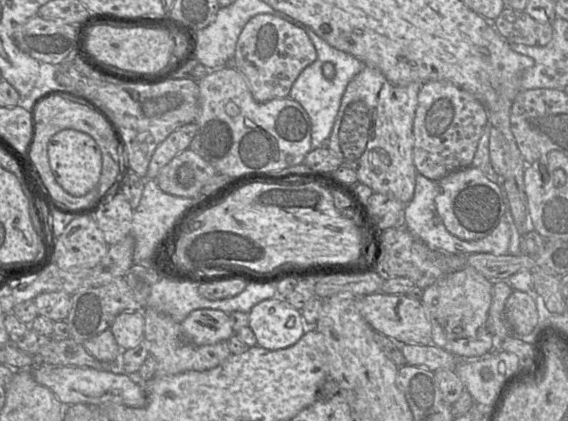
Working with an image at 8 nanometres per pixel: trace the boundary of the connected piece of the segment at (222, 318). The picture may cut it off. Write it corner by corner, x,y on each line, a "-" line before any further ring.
194,310
180,324
182,336
197,346
228,341
234,334
229,314
221,310

